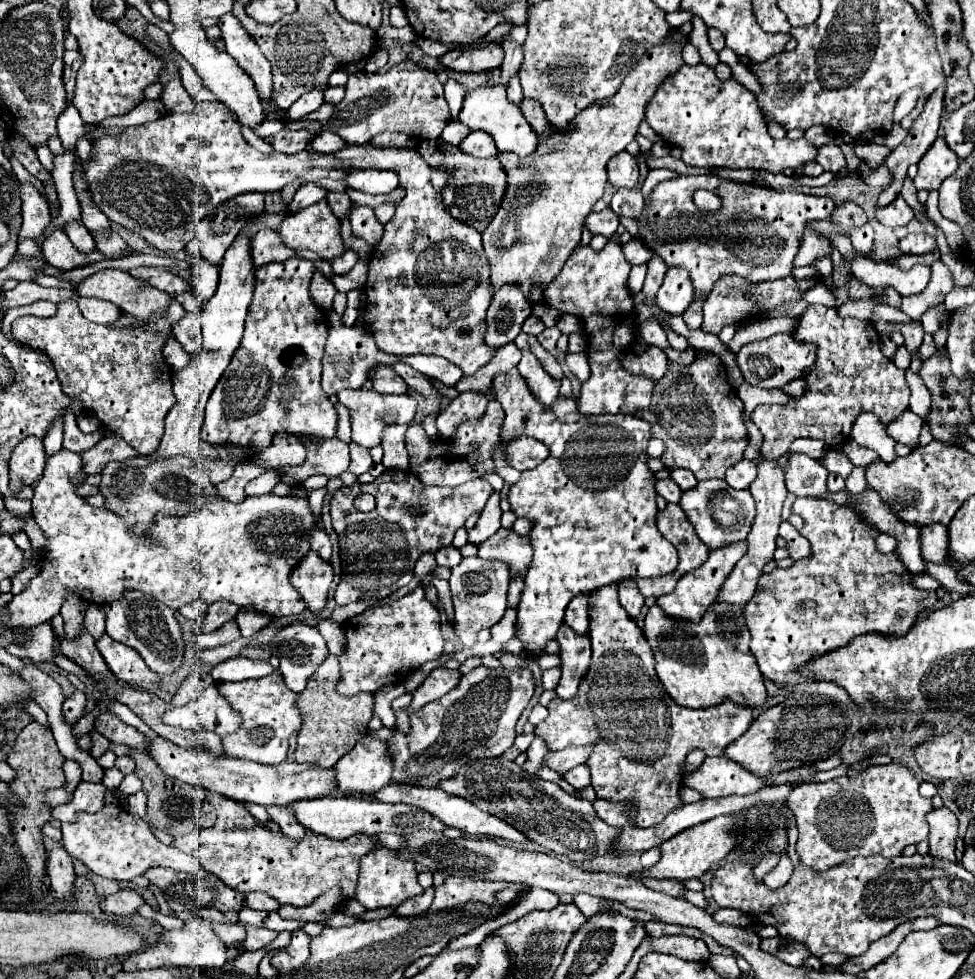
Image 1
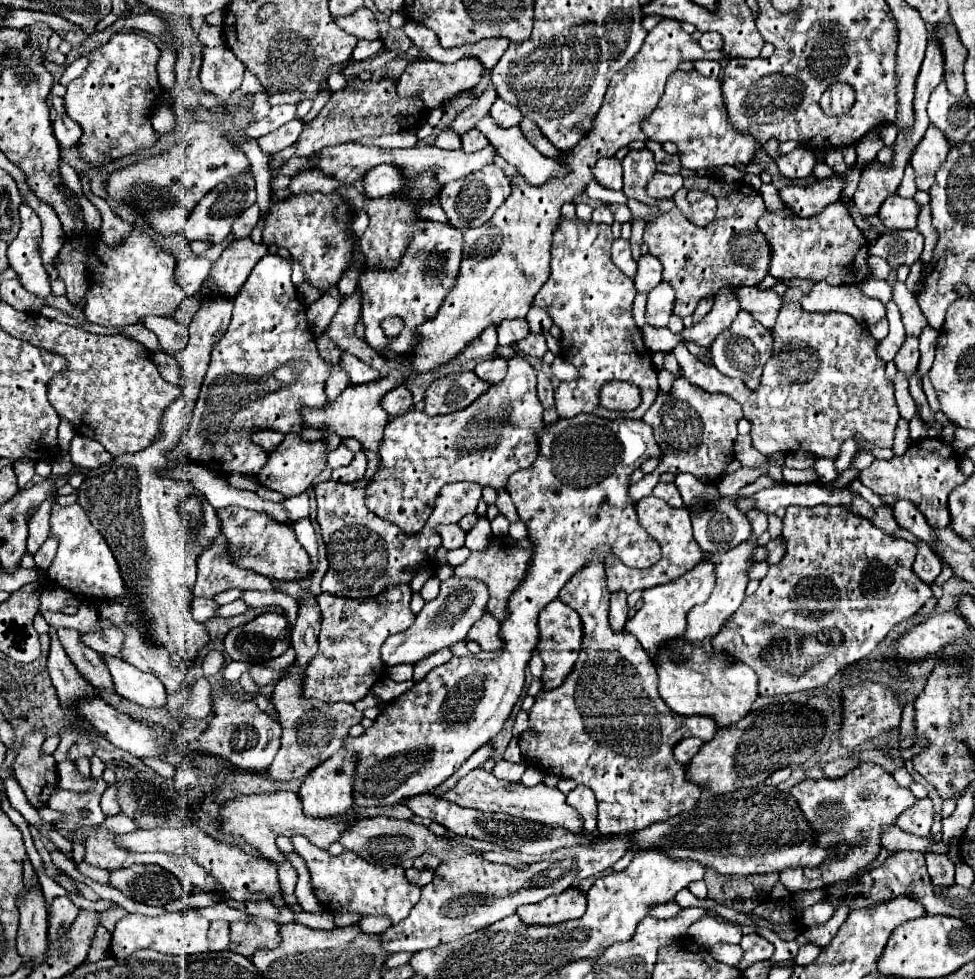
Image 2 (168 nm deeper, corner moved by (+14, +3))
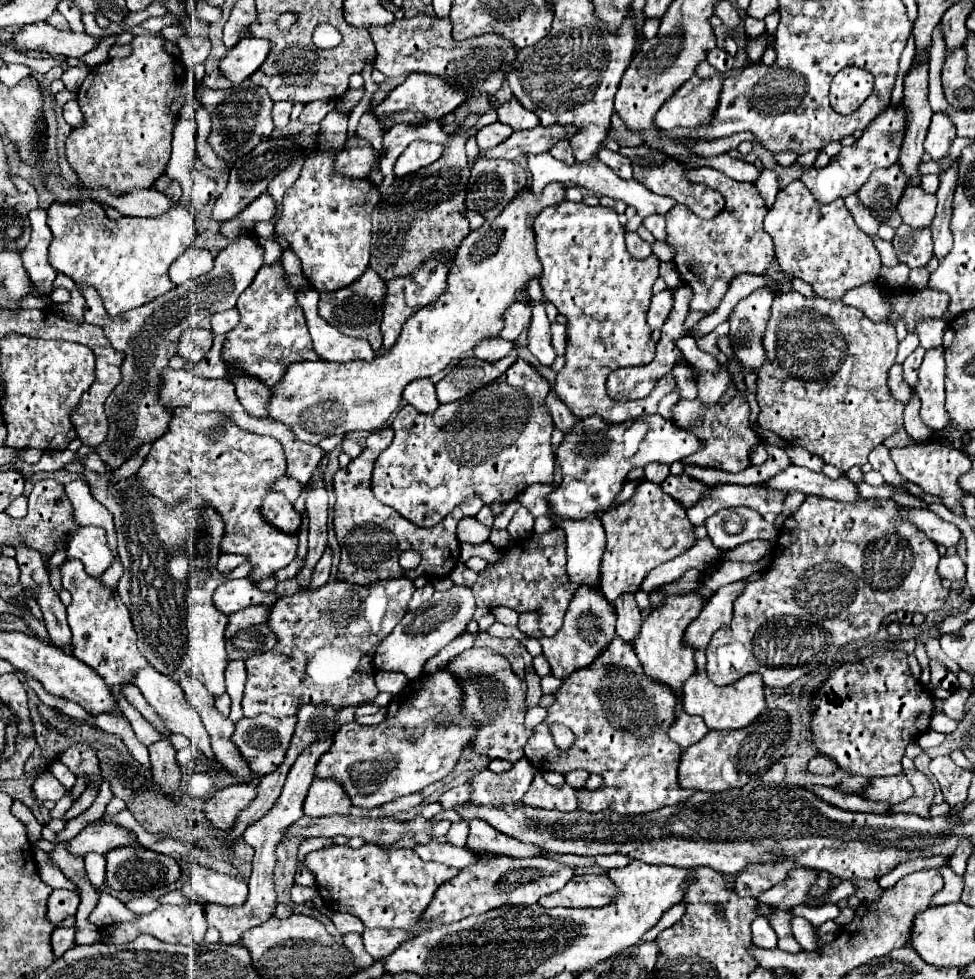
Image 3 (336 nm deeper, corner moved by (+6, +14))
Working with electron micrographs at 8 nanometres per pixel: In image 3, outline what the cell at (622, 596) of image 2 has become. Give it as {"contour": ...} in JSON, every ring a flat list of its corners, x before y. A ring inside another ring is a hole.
{"contour":[[619,596,613,606,617,612,617,634,625,642,633,642,641,626,641,610,635,602,635,596]]}

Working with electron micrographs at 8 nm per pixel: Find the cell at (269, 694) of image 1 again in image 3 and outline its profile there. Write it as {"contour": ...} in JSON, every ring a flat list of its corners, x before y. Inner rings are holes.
{"contour":[[273,716,241,718,235,724,233,744,237,744,237,750,241,752,243,760,249,764,249,768,255,774,269,774,269,772,273,772,273,768,277,768,283,762,285,752,289,748,289,740,293,736,295,722,297,722,295,716,289,716,289,718,273,718]]}

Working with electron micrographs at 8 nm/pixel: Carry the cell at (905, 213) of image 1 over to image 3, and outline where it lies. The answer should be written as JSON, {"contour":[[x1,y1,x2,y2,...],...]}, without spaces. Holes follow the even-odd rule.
{"contour":[[917,186,917,188,905,188,897,204,897,212,901,214,905,224,925,228,931,224,935,216,935,206,937,206,935,194,927,194,921,186]]}

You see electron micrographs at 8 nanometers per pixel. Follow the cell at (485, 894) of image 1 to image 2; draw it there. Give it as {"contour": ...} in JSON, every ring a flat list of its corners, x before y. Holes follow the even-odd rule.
{"contour":[[599,839,597,843,593,843,593,847,567,847,553,851,541,861,531,863,529,867,491,863,477,855,447,859,437,867,433,883,423,887,421,899,413,907,409,917,403,919,397,927,391,927,379,935,381,947,393,955,401,951,415,953,455,941,473,931,489,927,491,923,507,915,513,915,519,905,537,903,547,899,549,895,559,895,561,891,571,887,571,883,605,871,607,863,613,865,625,855,627,849,629,839]]}

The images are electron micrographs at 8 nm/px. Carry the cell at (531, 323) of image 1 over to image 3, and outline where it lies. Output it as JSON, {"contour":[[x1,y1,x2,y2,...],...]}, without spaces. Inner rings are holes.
{"contour":[[515,302,513,306,509,306,509,310,505,314,505,328,501,330,501,338,513,342,529,326,531,312,533,312,531,302,525,302,525,304]]}

